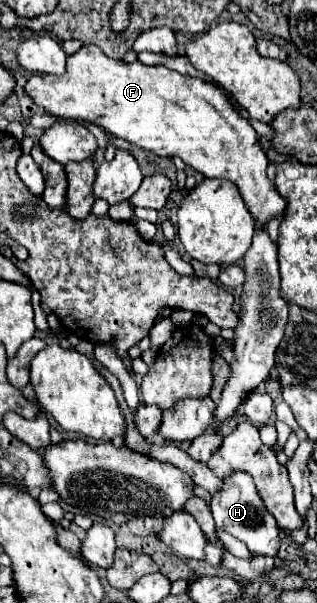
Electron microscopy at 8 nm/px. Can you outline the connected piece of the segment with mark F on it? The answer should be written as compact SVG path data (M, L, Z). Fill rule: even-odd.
M89 44L67 58L65 74L31 76L25 84L25 94L45 114L97 124L107 134L157 156L179 156L205 178L231 180L239 188L257 226L265 226L269 218L285 212L285 198L265 174L267 156L257 132L217 84L183 76L165 66L145 66L139 60L133 64L113 60L101 48Z

